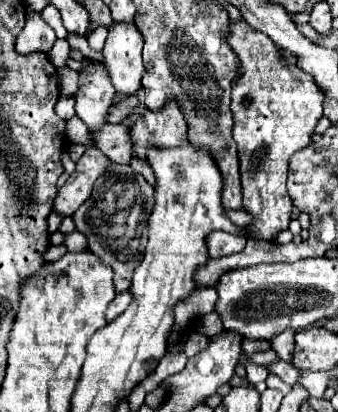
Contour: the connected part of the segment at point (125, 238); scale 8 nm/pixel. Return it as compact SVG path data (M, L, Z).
M111 164L109 170L97 180L91 198L73 214L77 230L89 240L89 250L103 264L113 268L117 292L131 286L131 274L143 260L143 250L147 246L147 218L151 216L151 206L155 204L153 194L155 190L131 166Z

